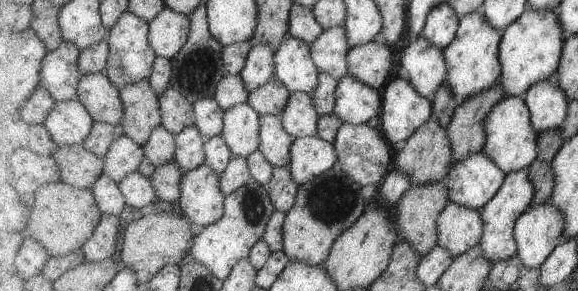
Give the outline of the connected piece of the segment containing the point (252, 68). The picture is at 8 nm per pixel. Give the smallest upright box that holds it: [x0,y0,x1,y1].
[241,43,276,91]

